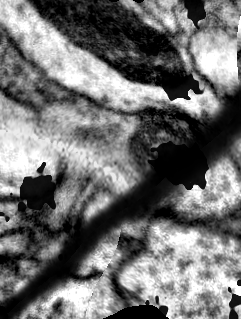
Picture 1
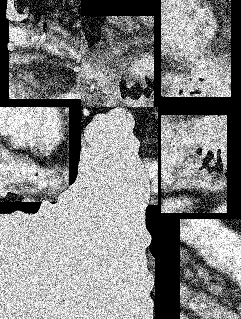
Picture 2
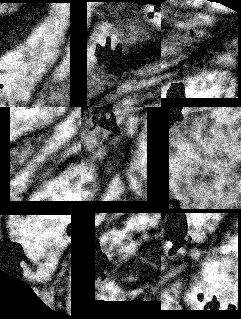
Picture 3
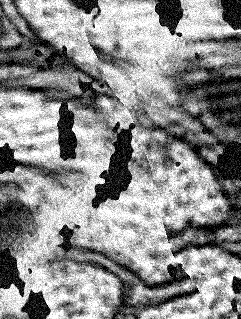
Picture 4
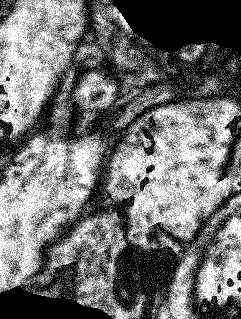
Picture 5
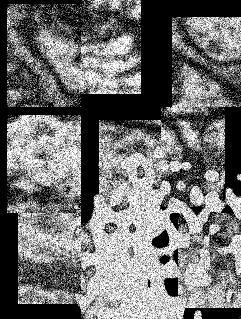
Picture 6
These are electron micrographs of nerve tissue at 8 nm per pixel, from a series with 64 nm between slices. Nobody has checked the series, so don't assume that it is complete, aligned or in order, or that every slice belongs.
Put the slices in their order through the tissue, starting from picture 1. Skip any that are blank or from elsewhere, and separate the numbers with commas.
1, 2, 3, 4, 5, 6

